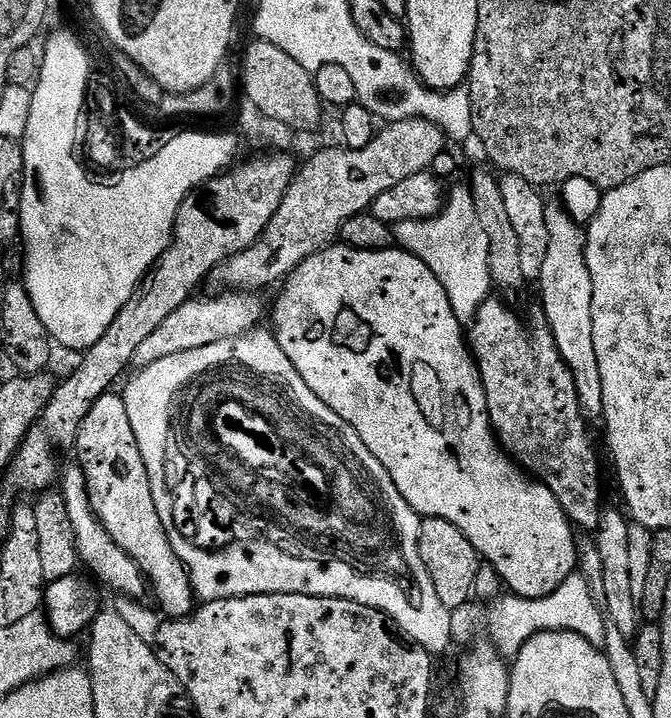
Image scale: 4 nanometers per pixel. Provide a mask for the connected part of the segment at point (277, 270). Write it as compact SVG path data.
M393 120L385 123L376 133L376 137L362 150L345 148L324 148L316 152L297 171L292 184L286 190L274 218L266 226L266 230L252 245L238 254L234 254L212 271L211 283L217 284L217 289L228 289L233 292L259 293L259 288L268 288L271 284L279 285L306 258L318 254L329 247L339 237L342 222L346 218L354 218L354 214L371 209L374 198L385 190L394 190L398 182L403 182L413 174L427 172L431 169L434 158L446 151L444 131L429 120Z

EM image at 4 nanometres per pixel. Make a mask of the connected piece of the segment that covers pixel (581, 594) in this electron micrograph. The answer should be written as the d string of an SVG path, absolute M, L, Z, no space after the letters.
M573 573L559 584L558 590L546 598L524 599L511 594L504 596L495 602L488 614L488 632L493 644L507 658L514 658L525 642L544 632L577 633L592 645L603 647L607 628L606 616L593 593L592 585L581 573Z

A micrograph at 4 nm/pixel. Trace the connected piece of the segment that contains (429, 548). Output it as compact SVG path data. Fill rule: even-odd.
M433 516L421 519L418 554L422 558L422 566L426 566L426 574L430 574L430 579L434 582L435 593L442 605L454 609L472 600L472 591L480 576L480 564L482 568L482 558L474 550L470 538L466 538L458 526Z

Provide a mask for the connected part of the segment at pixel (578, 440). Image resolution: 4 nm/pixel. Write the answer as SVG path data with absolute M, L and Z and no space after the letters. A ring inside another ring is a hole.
M489 298L478 310L466 332L472 349L472 359L480 371L482 386L488 403L488 416L492 420L492 431L500 447L528 473L546 485L550 494L558 498L568 519L580 530L595 530L600 524L600 456L596 444L588 433L589 421L580 410L580 399L574 386L574 378L558 354L554 334L547 323L532 324L527 328L500 300Z

